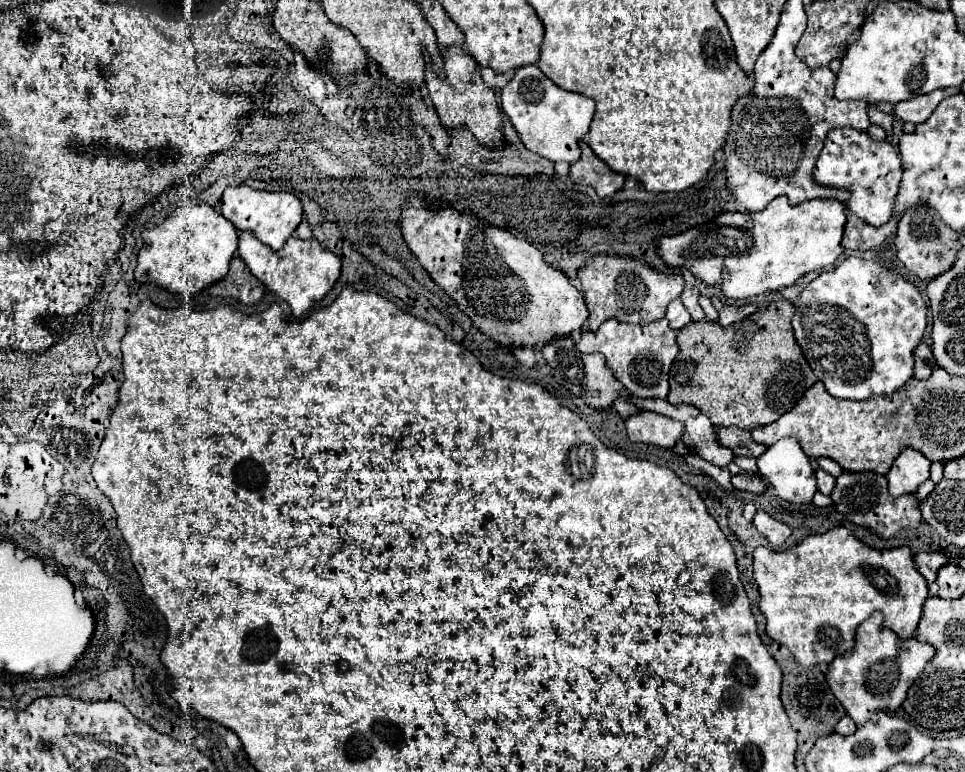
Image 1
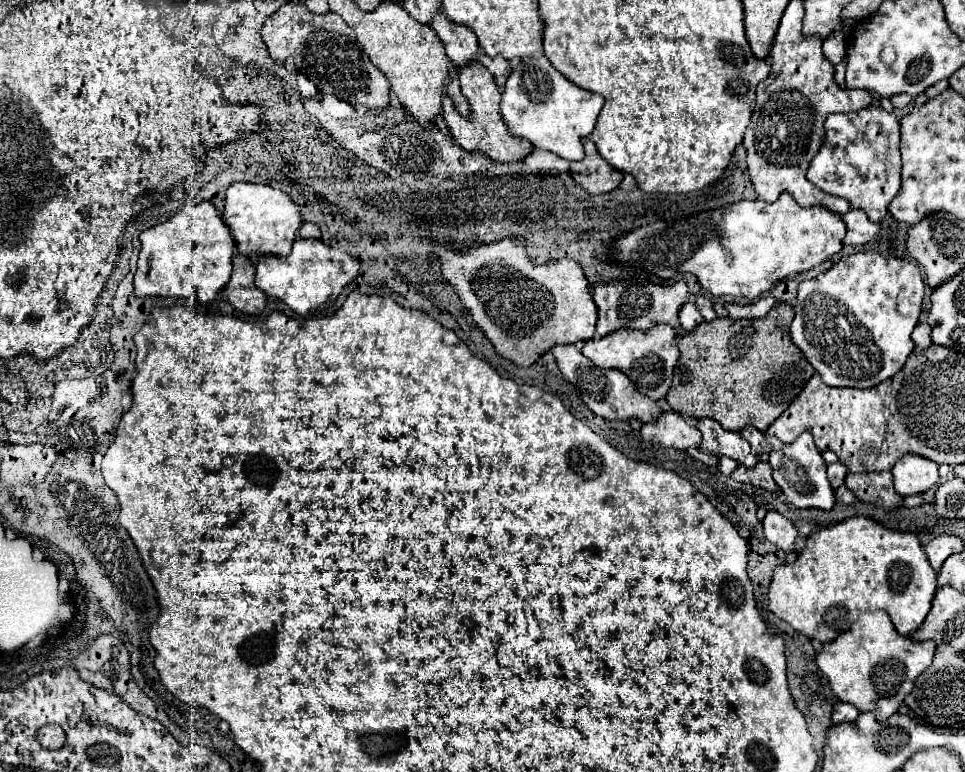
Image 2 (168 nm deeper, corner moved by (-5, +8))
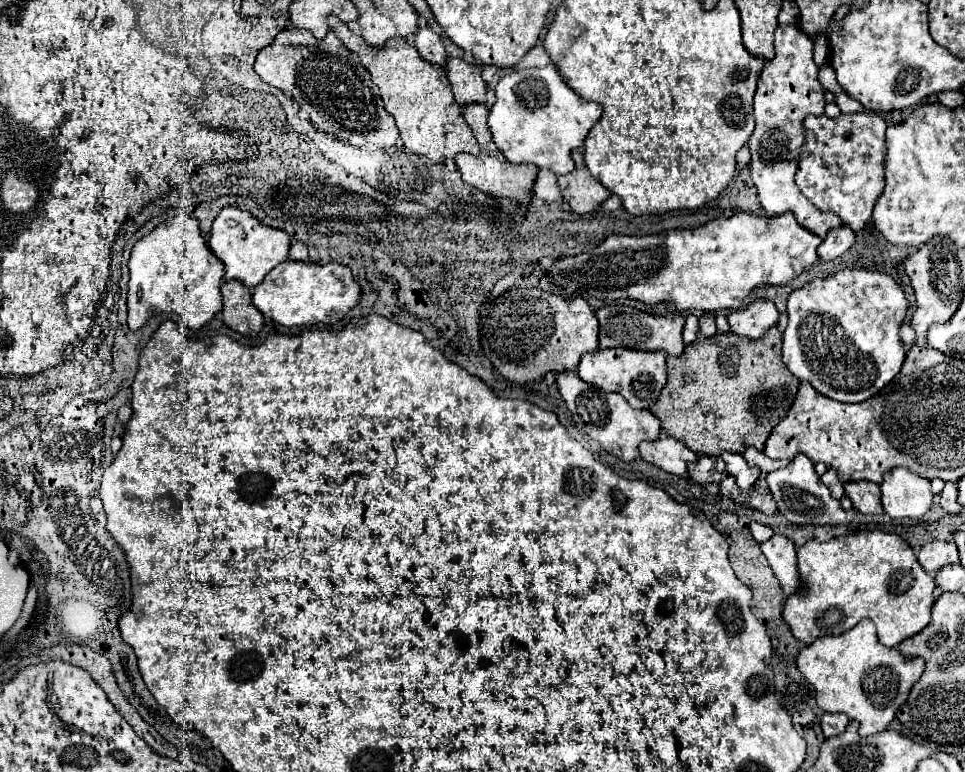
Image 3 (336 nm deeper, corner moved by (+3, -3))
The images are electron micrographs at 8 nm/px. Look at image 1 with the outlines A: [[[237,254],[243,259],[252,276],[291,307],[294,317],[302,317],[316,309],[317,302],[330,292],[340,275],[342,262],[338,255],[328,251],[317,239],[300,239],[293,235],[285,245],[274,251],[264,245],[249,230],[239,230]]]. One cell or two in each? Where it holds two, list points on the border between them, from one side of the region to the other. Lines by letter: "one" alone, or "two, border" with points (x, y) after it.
A: one

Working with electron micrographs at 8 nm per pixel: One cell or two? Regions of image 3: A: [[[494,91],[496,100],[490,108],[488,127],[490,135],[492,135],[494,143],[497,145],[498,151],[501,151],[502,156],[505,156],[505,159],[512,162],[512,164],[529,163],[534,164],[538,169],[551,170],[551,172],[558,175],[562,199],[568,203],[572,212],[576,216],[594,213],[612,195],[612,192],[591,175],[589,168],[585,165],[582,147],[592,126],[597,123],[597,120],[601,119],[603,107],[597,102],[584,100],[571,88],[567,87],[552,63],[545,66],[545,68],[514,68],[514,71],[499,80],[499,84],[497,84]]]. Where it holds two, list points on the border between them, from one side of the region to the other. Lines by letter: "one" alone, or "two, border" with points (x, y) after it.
A: two, border (581, 149), (576, 148), (571, 152), (571, 157), (574, 161), (572, 170), (558, 175)

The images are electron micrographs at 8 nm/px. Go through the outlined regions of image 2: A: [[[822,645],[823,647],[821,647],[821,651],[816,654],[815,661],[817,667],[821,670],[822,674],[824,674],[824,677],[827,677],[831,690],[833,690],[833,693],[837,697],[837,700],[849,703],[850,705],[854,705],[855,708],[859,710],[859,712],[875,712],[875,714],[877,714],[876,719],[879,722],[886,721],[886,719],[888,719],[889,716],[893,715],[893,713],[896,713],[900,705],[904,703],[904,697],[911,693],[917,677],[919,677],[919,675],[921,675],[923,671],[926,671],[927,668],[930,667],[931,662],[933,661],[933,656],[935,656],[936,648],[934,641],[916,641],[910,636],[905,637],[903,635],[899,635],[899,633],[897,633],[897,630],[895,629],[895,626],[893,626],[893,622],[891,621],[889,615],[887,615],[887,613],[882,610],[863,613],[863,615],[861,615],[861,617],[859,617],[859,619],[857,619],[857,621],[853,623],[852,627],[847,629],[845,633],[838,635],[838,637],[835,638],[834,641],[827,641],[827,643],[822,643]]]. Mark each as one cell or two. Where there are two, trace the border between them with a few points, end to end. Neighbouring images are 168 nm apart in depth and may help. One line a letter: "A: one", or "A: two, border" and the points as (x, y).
A: one

